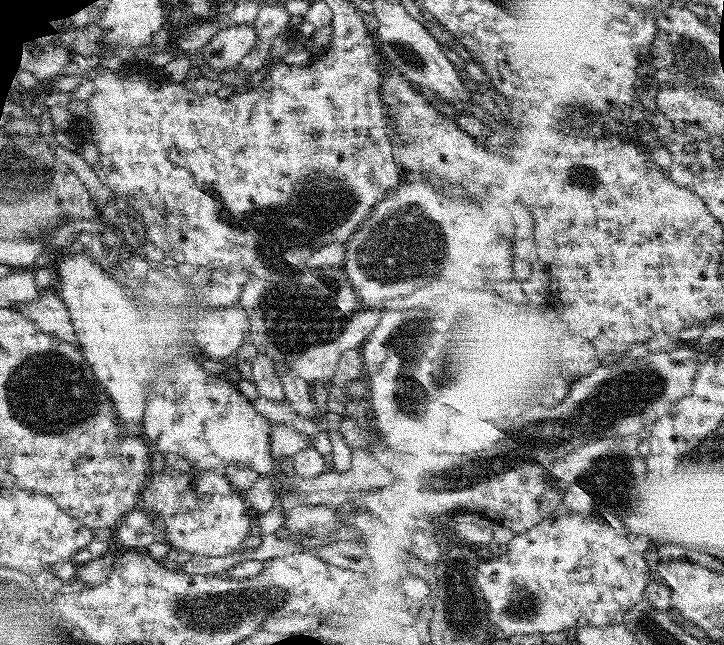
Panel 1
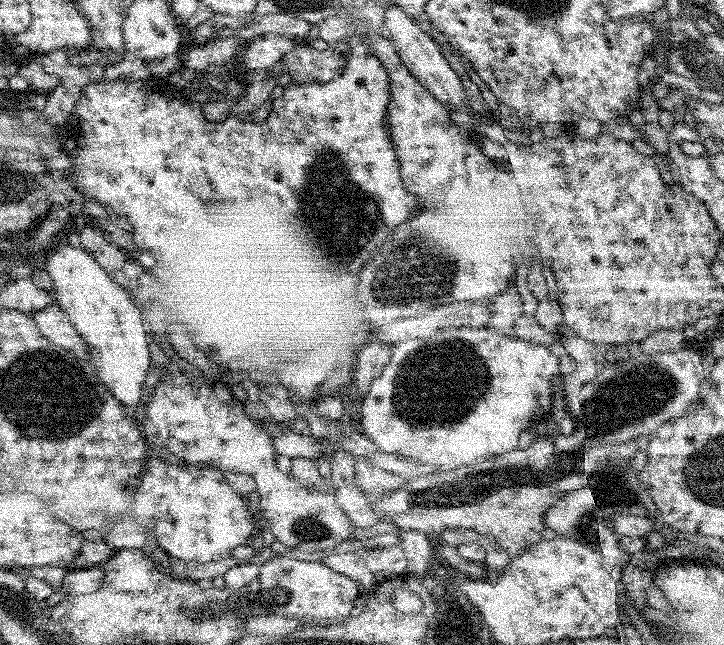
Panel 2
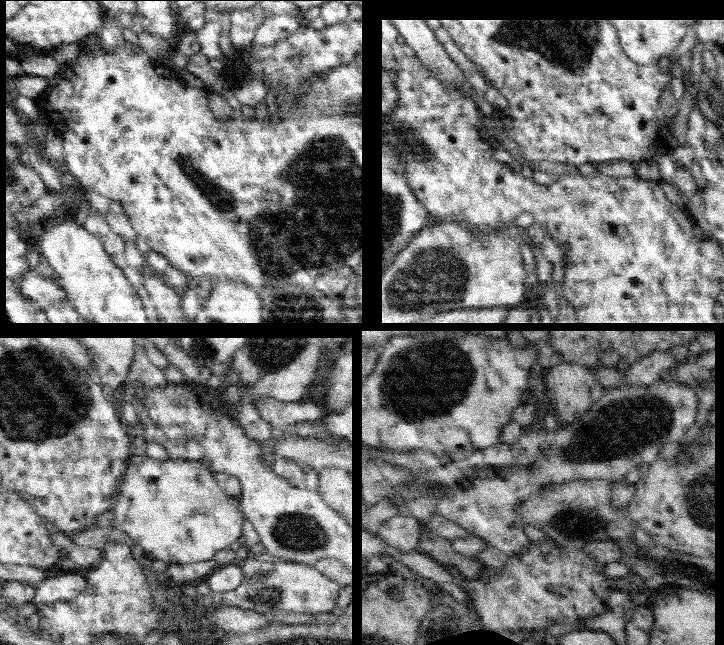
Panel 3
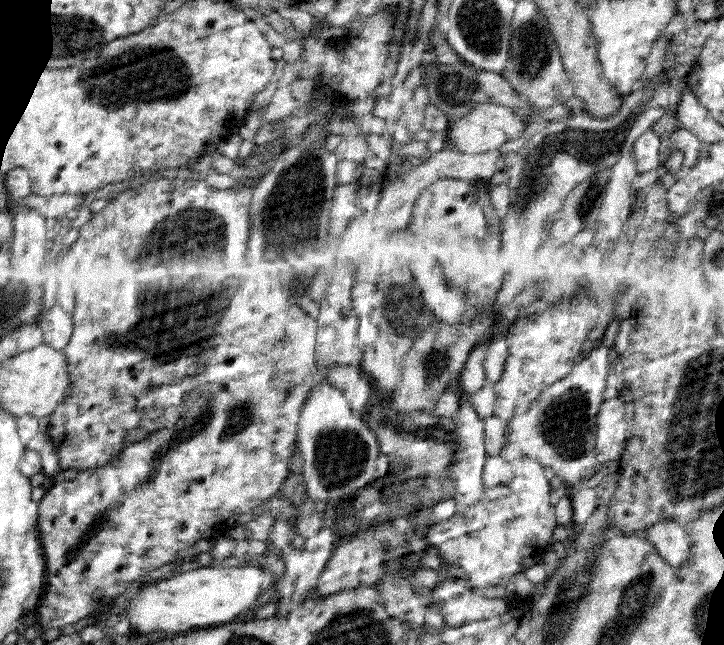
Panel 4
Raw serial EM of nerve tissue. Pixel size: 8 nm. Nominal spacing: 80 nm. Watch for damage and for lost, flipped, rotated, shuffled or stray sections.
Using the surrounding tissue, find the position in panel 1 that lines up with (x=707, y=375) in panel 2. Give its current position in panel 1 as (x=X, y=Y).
(x=704, y=377)

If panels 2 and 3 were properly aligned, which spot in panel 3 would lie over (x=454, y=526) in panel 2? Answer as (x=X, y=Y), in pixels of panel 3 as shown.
(x=440, y=517)

